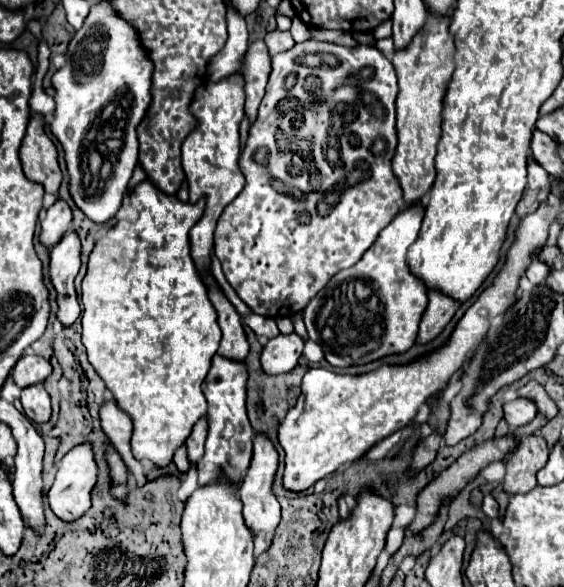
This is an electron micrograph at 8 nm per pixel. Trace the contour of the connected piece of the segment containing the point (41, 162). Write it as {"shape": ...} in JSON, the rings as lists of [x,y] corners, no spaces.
{"shape":[[[32,114],[26,136],[20,148],[20,160],[26,178],[40,182],[46,192],[56,194],[62,182],[62,170],[58,164],[58,148],[44,130],[44,116]]]}

